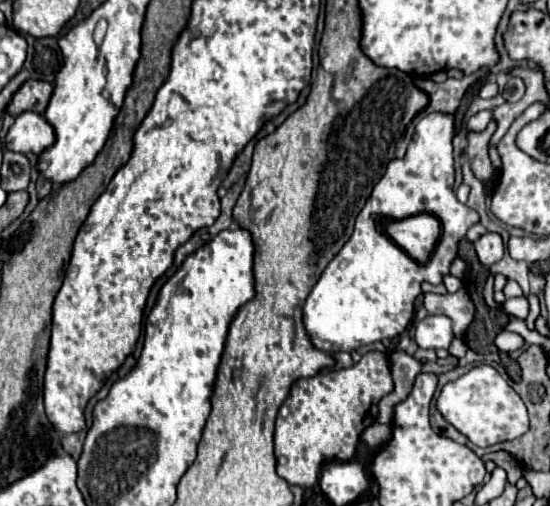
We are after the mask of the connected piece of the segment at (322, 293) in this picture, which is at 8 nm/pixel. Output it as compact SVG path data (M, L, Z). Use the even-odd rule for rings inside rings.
M439 111L425 115L415 127L415 135L407 147L405 157L393 159L387 165L387 171L381 177L381 181L373 187L365 207L359 211L359 215L355 219L355 229L349 237L349 241L329 261L329 265L321 273L319 281L315 283L315 287L311 289L311 293L303 305L303 313L305 313L303 323L305 323L305 329L311 335L311 339L315 339L313 345L317 349L327 351L327 353L353 351L361 345L369 345L375 341L393 339L393 337L401 335L414 317L414 301L415 297L421 293L421 283L429 281L431 285L439 285L443 281L443 277L449 273L449 267L457 257L459 239L463 239L467 229L479 221L479 215L473 209L469 209L467 205L459 203L453 193L455 169L451 139L453 139L454 133L455 119L453 119L453 115L439 113ZM417 213L435 215L437 219L441 219L441 227L443 227L442 237L440 236L431 259L425 265L419 265L417 261L413 261L399 245L389 241L389 237L379 231L379 219L383 219L383 217L403 219L403 217L411 217Z

